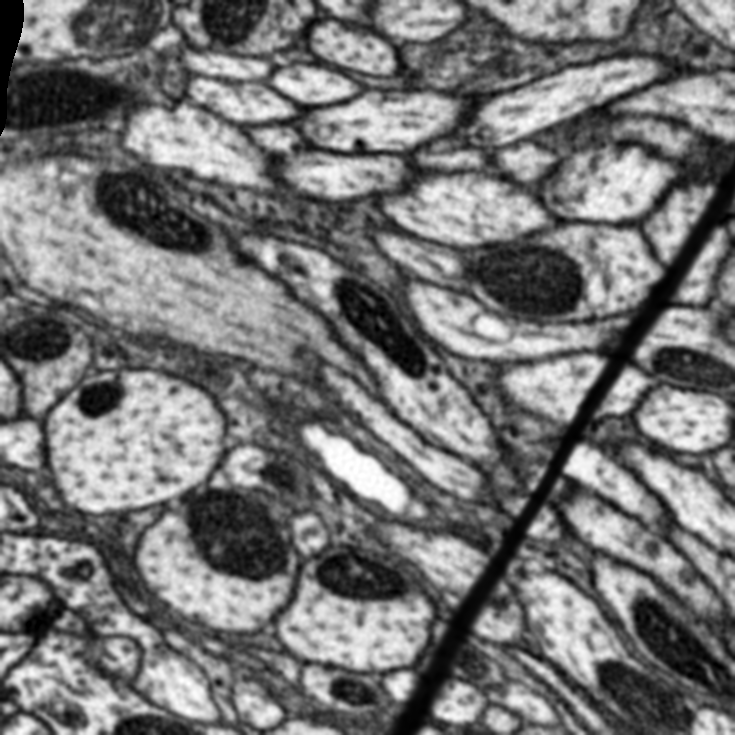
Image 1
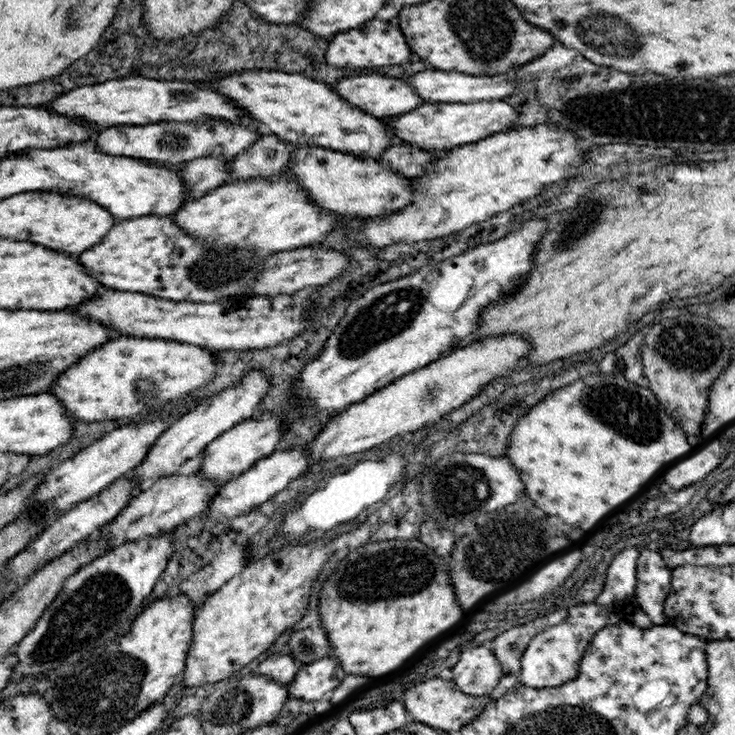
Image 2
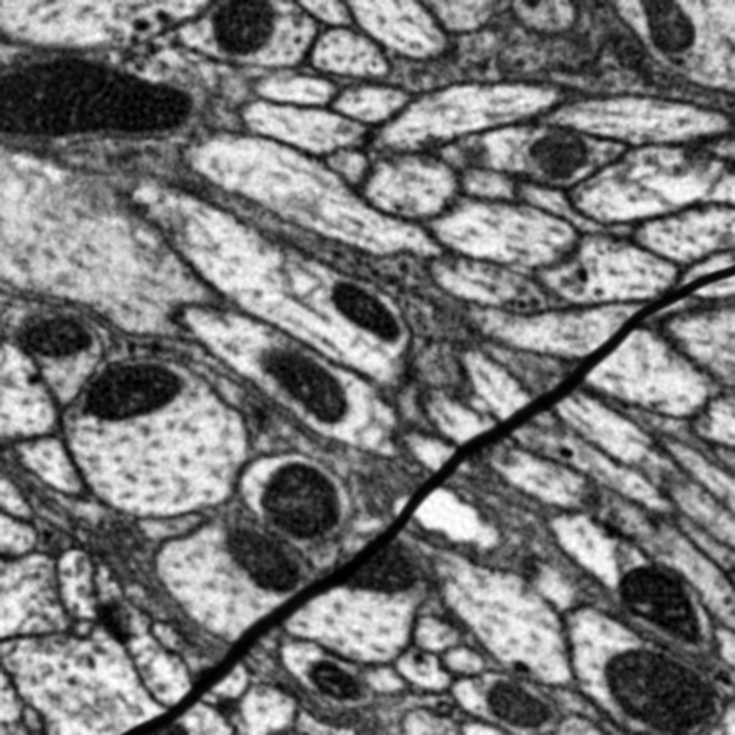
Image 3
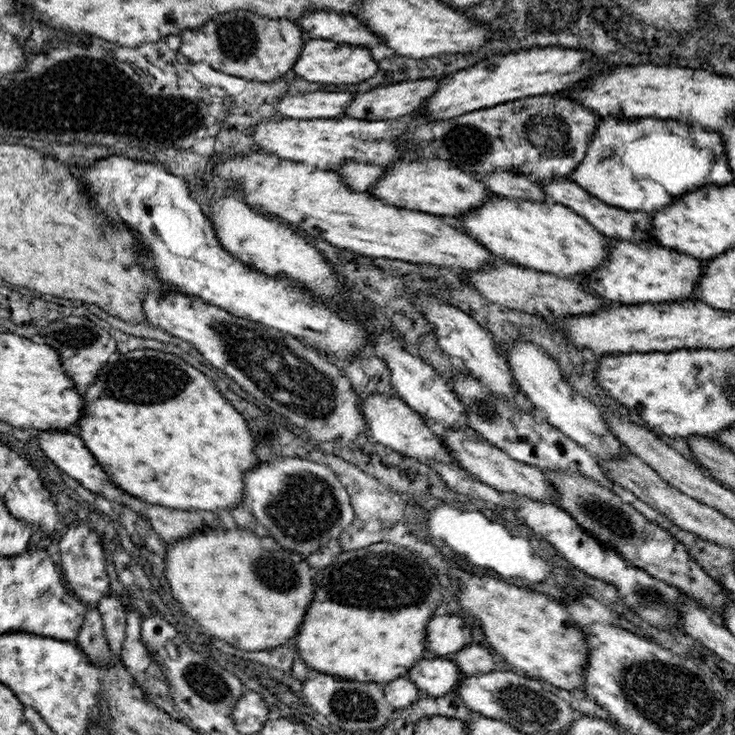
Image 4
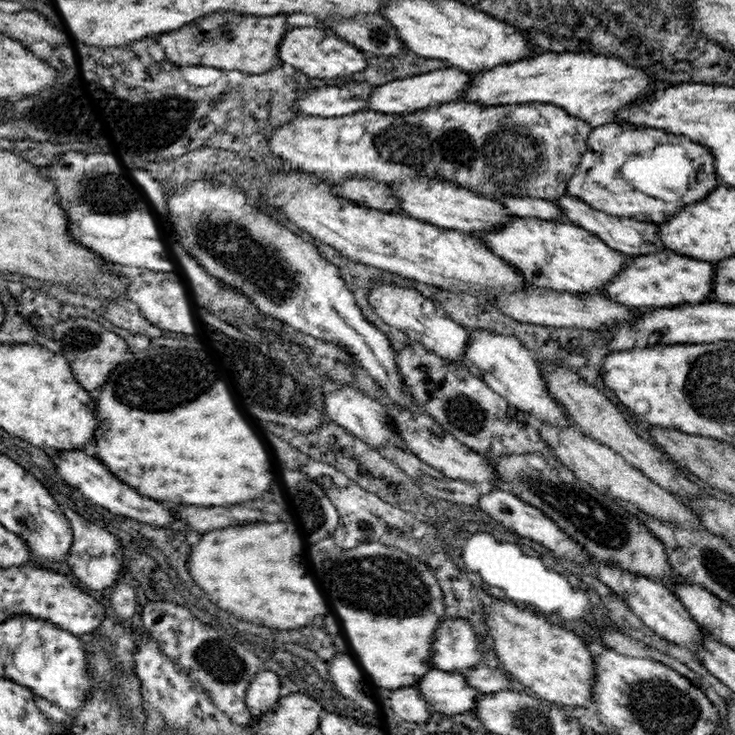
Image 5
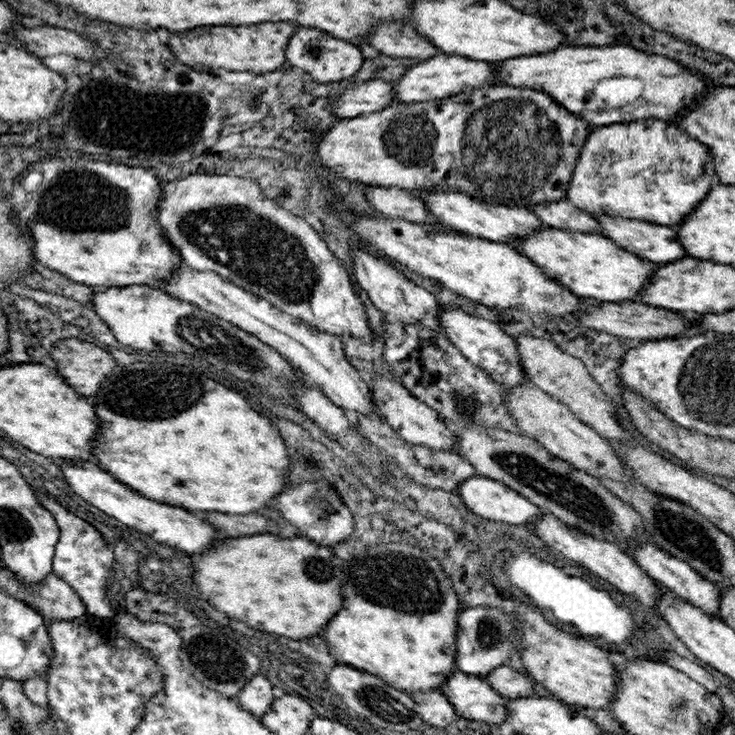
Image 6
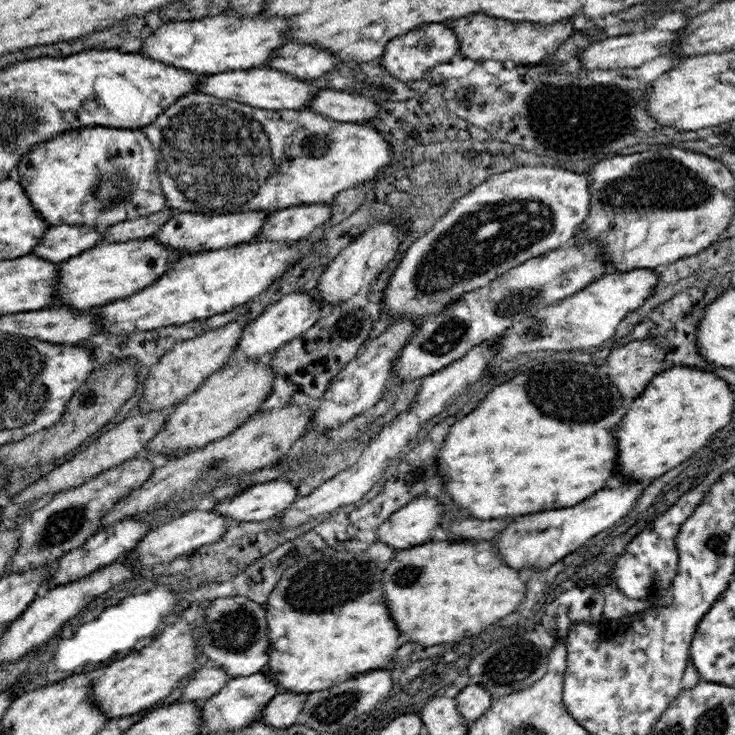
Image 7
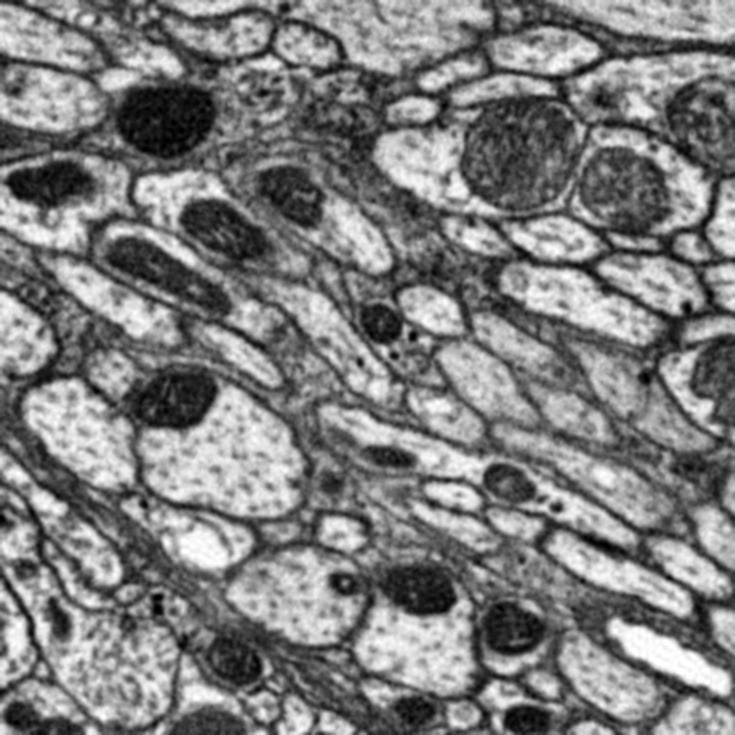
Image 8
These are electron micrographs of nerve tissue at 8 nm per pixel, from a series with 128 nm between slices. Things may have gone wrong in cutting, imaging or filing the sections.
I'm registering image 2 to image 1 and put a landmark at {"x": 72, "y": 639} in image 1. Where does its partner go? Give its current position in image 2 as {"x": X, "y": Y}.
{"x": 652, "y": 643}

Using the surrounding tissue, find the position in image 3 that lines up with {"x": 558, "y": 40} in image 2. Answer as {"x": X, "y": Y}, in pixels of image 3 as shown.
{"x": 172, "y": 29}

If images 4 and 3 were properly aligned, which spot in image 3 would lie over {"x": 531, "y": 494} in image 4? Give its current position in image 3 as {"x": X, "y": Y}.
{"x": 527, "y": 480}

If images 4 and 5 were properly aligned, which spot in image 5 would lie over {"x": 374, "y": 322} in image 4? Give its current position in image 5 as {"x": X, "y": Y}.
{"x": 365, "y": 333}

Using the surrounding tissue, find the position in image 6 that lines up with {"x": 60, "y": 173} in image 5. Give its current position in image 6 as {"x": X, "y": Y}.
{"x": 45, "y": 188}

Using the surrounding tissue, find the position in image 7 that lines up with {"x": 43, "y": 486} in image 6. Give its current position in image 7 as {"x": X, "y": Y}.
{"x": 684, "y": 494}

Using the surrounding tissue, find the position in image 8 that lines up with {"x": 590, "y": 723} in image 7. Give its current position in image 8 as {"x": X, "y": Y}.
{"x": 144, "y": 723}

